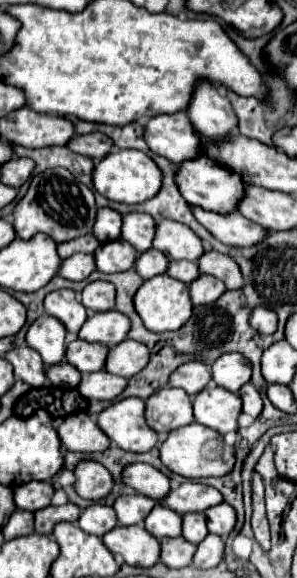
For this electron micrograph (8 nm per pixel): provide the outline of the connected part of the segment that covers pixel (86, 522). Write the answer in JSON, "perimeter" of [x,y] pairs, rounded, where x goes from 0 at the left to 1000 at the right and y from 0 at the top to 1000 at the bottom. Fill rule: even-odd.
{"perimeter":[[[316,870],[316,874],[303,874],[303,877],[269,891],[263,908],[276,912],[276,919],[290,919],[290,922],[303,922],[303,926],[343,929],[350,922],[377,919],[377,912],[397,908],[397,894],[391,894],[391,888],[384,888],[377,877]]]}

